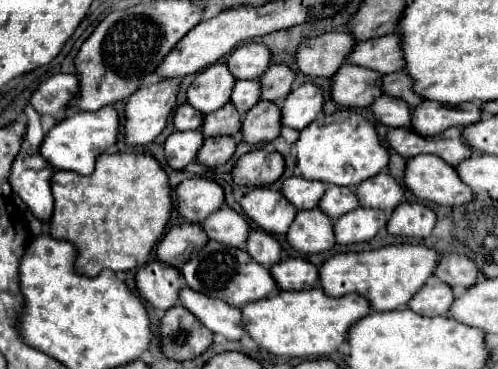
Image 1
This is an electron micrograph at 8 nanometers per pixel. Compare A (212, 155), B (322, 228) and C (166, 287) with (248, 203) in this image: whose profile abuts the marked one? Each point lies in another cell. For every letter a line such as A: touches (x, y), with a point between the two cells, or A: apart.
A: apart
B: touches (291, 223)
C: apart

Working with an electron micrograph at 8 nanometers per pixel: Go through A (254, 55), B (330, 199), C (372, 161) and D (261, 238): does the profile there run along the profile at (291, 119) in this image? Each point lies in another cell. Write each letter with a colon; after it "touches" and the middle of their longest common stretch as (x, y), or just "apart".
A: apart
B: apart
C: touches (310, 123)
D: apart

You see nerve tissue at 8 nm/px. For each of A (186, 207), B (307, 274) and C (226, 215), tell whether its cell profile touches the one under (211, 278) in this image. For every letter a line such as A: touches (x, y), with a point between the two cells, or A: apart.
A: apart
B: touches (273, 279)
C: touches (226, 245)

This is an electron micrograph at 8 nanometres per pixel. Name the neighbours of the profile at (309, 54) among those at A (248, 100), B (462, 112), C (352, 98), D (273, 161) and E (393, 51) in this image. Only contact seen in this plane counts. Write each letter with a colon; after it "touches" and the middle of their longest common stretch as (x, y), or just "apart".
A: apart
B: apart
C: touches (337, 68)
D: apart
E: touches (350, 51)

